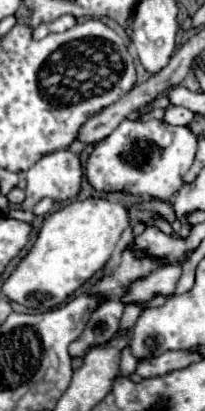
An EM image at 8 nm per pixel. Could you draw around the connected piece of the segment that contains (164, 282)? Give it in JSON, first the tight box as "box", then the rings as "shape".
{"box":[120,265,180,305],"shape":[[[164,265],[154,269],[154,273],[148,273],[146,277],[132,281],[130,289],[126,289],[126,293],[120,297],[120,301],[124,305],[130,303],[146,303],[156,295],[172,295],[176,281],[180,279],[180,267],[178,265]]]}

